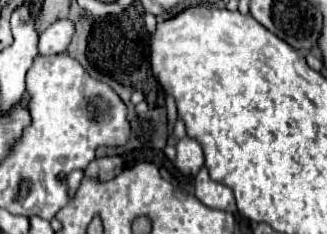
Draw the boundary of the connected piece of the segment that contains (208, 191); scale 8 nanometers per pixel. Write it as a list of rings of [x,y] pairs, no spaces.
[[[202,168],[198,172],[198,176],[194,178],[194,186],[196,186],[196,198],[208,206],[208,208],[218,208],[224,212],[236,212],[236,202],[234,202],[234,194],[228,186],[214,182],[208,176],[208,170]]]

